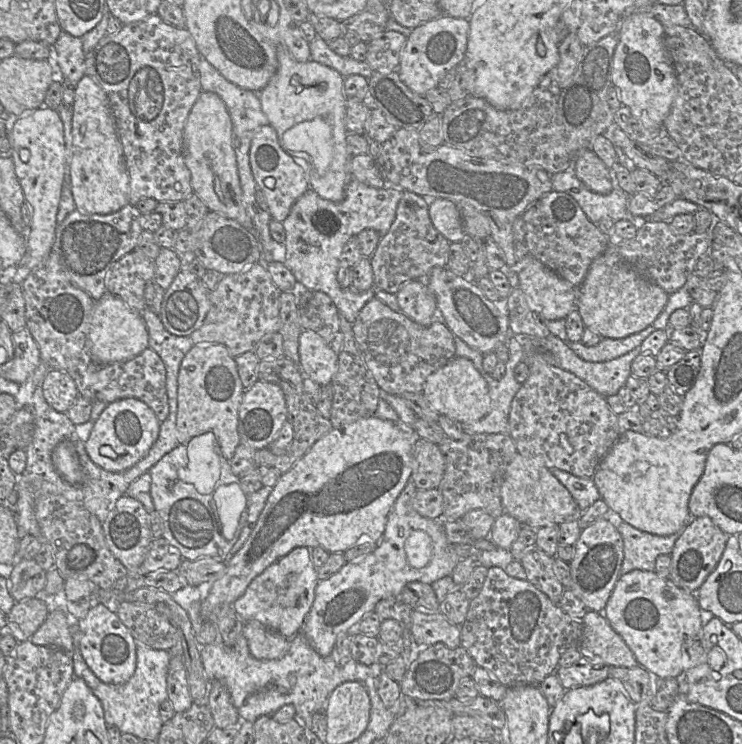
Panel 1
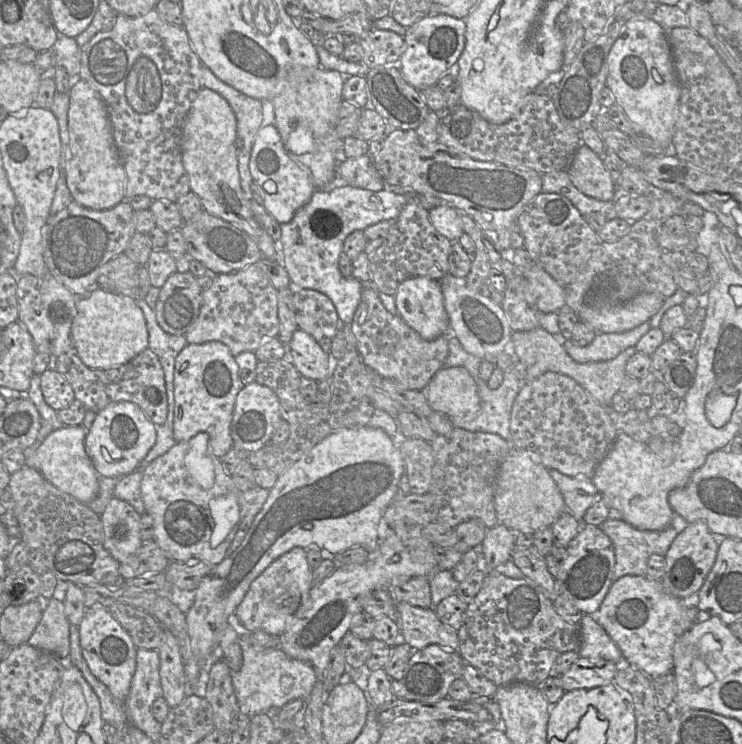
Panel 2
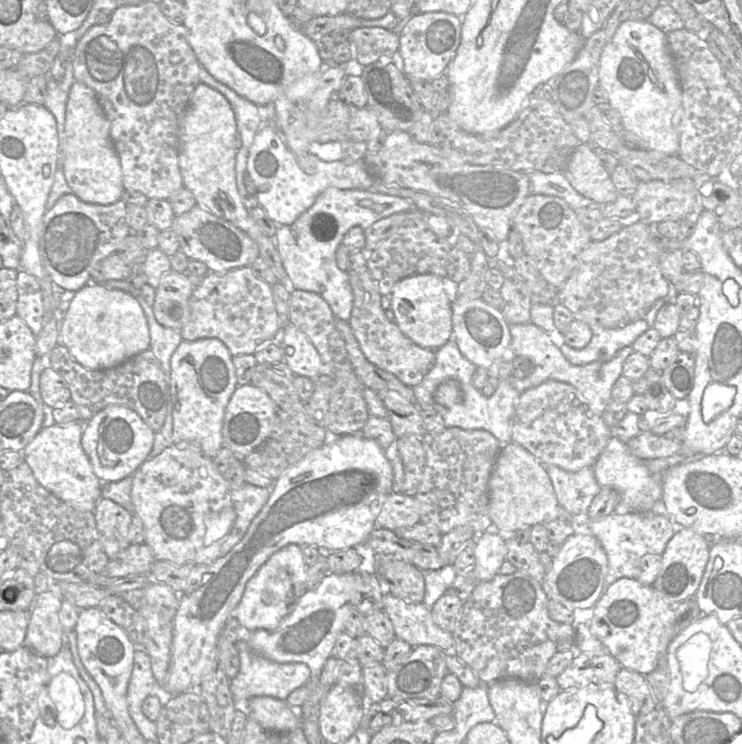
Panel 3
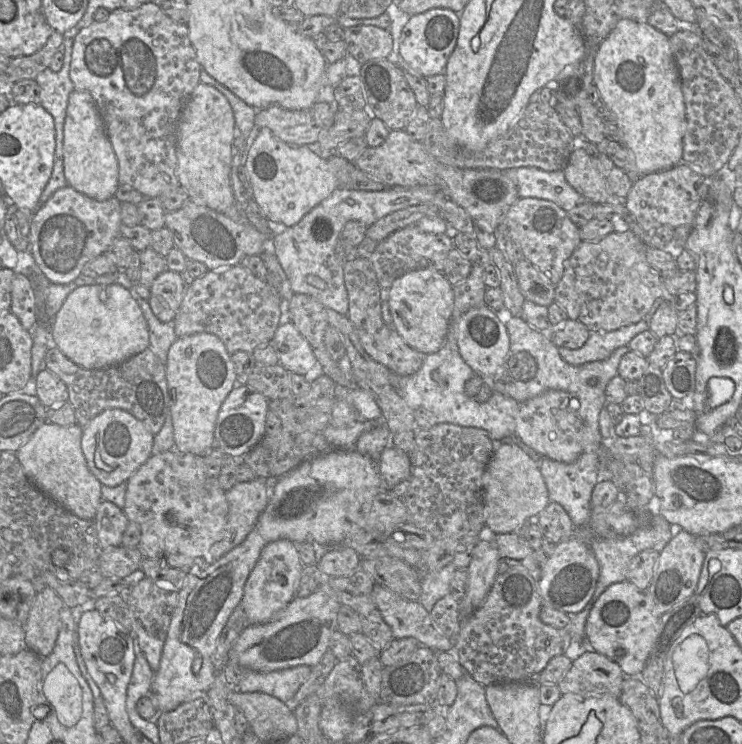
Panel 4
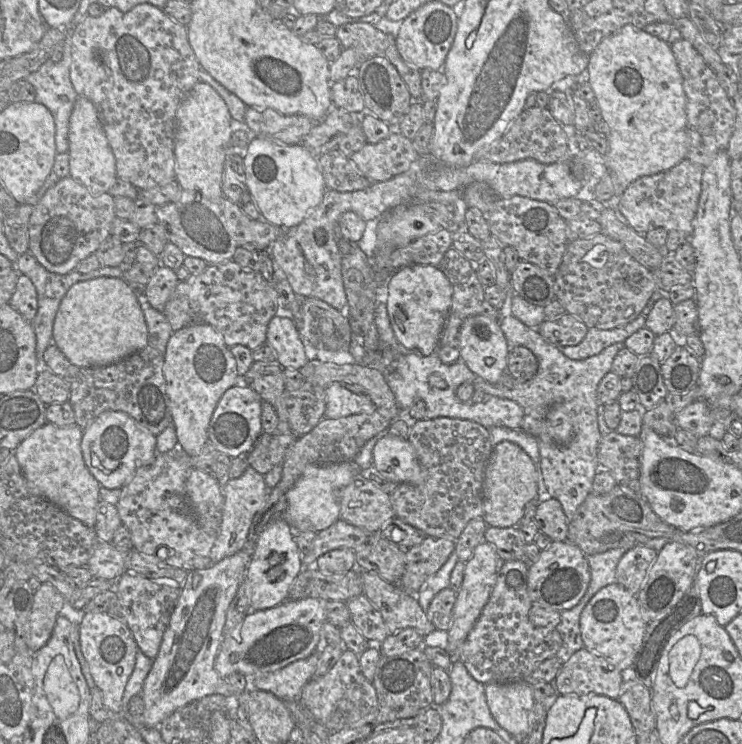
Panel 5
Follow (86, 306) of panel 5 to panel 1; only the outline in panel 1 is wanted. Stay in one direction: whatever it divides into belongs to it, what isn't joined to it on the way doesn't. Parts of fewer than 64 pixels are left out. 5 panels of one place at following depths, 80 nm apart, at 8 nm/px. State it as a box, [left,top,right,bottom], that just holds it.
[86,292,148,365]

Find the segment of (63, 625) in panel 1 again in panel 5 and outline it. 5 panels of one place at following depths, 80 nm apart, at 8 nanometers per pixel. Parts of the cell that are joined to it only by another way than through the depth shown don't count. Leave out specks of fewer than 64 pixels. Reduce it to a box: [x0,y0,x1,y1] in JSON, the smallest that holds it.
[28,583,65,652]

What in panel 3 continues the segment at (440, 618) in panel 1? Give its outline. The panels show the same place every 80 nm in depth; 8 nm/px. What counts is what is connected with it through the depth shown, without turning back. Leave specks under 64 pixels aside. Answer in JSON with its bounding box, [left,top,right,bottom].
[382,592,454,653]

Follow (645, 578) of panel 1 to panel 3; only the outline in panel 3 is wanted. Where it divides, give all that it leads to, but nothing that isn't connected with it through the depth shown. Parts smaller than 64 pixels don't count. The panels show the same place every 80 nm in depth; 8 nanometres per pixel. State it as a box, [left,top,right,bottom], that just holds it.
[590,578,677,676]

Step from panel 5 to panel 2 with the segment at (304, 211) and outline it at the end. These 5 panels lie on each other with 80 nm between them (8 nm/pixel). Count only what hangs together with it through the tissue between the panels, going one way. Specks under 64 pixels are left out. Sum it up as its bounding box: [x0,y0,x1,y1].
[249,125,385,224]

